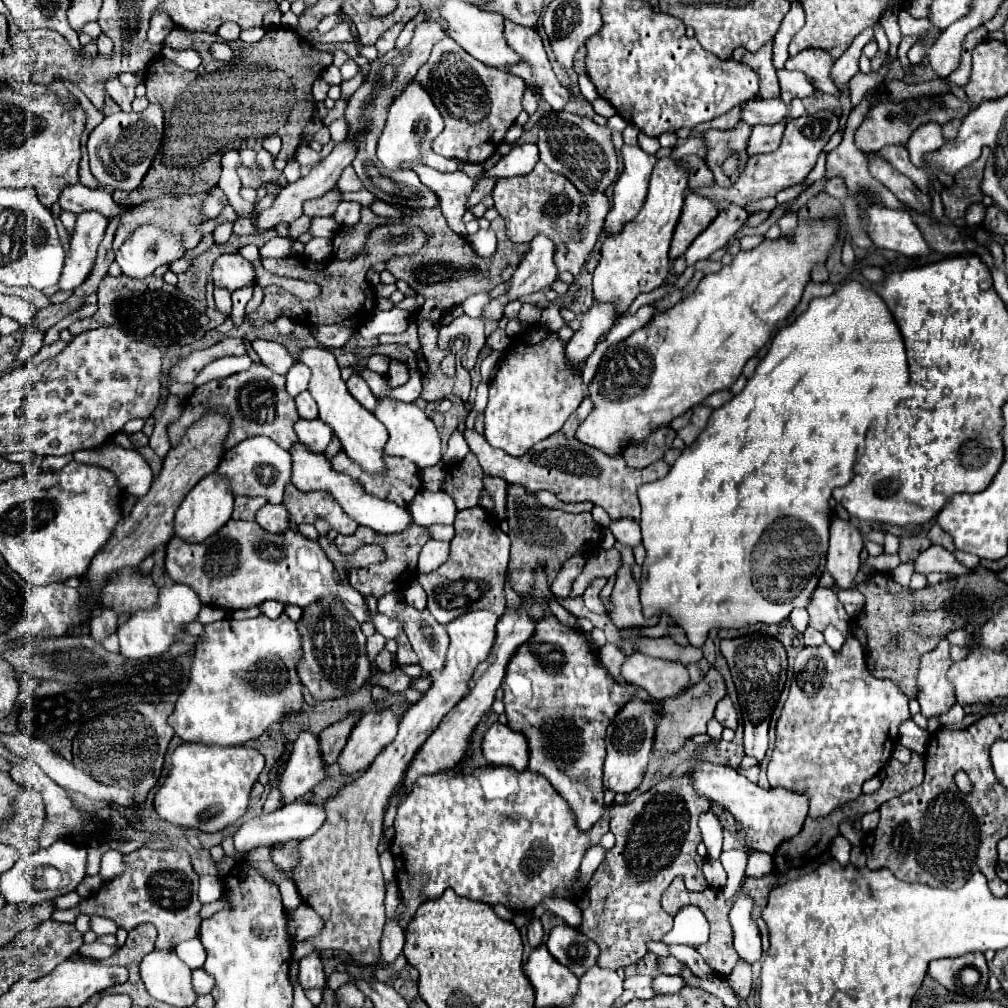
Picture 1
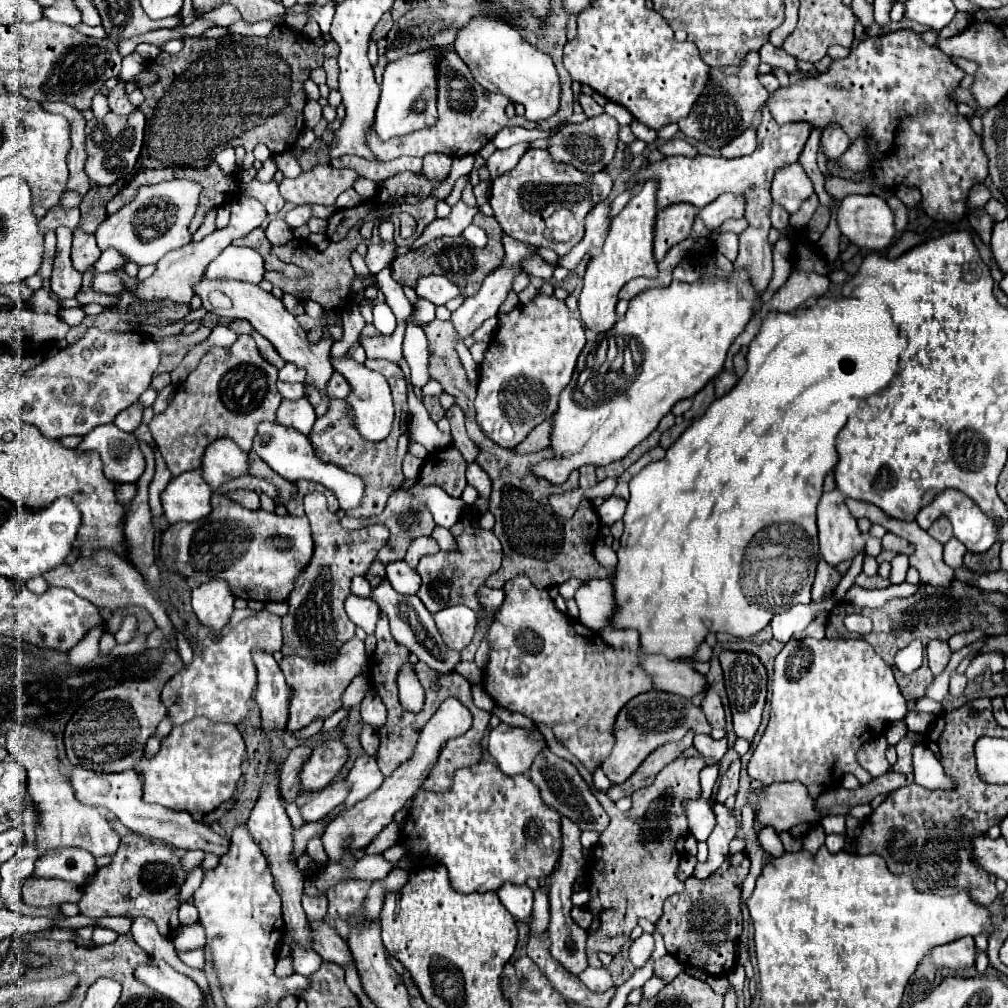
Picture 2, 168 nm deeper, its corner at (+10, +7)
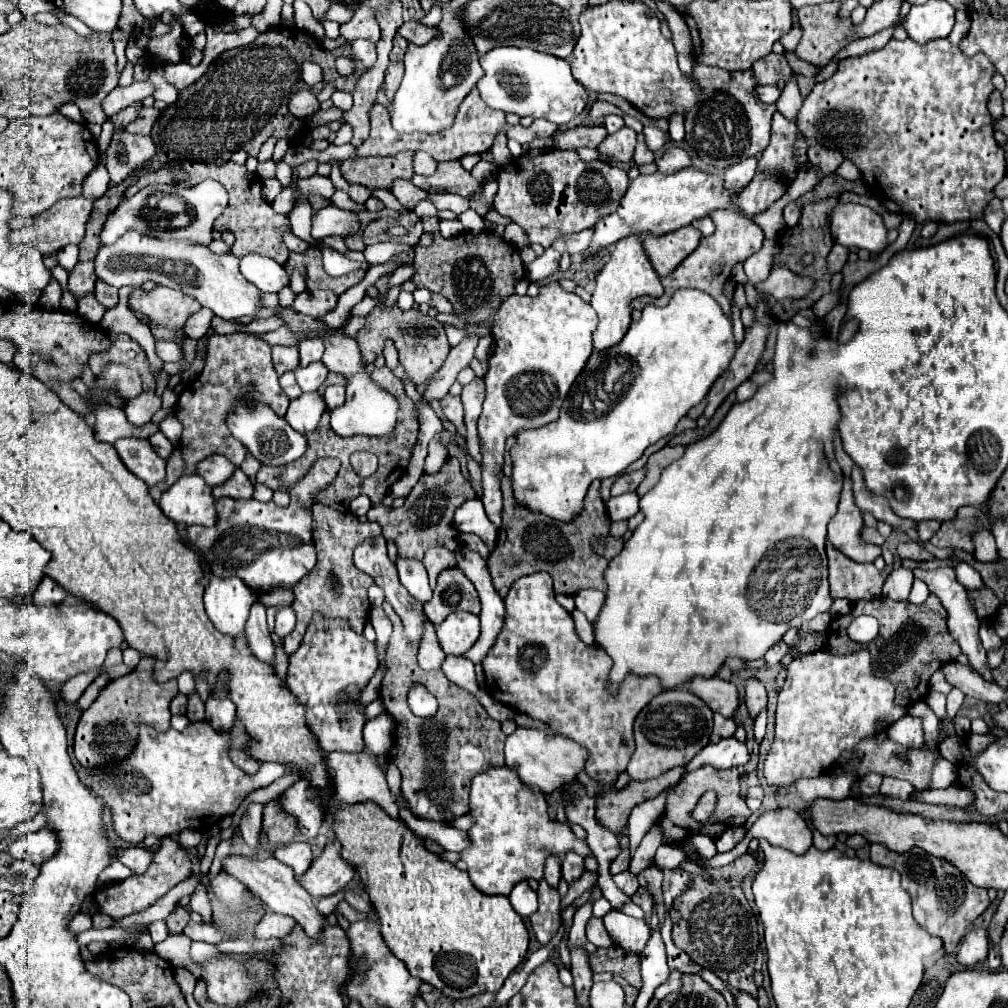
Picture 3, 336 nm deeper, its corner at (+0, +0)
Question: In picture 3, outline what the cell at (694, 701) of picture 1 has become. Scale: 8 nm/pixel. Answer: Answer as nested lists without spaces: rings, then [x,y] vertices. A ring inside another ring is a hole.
[[[672,768],[670,772],[664,772],[662,776],[654,778],[654,780],[644,780],[644,782],[628,782],[622,790],[606,790],[596,798],[596,820],[608,828],[610,832],[616,834],[616,838],[620,838],[622,828],[626,828],[628,824],[628,816],[632,812],[634,806],[656,798],[662,790],[666,790],[668,786],[674,786],[680,776],[682,776],[684,768]]]

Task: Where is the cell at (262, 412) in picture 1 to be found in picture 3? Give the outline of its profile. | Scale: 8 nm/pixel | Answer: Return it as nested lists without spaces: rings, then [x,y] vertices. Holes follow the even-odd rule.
[[[234,332],[226,336],[212,334],[208,340],[208,360],[202,374],[194,380],[194,384],[190,382],[178,398],[176,416],[184,426],[180,438],[180,448],[186,462],[184,474],[194,474],[196,464],[210,454],[222,454],[236,466],[240,466],[240,462],[248,456],[246,448],[230,434],[226,426],[226,414],[240,398],[268,402],[268,406],[278,416],[286,414],[290,402],[278,384],[278,374],[272,366],[268,342],[244,332]]]

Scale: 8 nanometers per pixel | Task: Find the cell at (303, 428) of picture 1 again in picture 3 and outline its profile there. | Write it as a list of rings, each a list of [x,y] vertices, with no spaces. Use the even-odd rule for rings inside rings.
[[[310,392],[310,394],[300,394],[298,398],[290,400],[288,412],[286,412],[286,422],[298,430],[300,434],[306,434],[310,430],[314,430],[314,426],[318,424],[320,416],[326,410],[326,402],[322,398],[320,392]]]

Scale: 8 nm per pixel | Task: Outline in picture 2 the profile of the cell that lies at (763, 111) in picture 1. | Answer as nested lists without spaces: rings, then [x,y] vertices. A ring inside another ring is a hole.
[[[906,29],[894,31],[882,37],[868,37],[860,41],[846,59],[836,59],[826,73],[816,79],[798,81],[790,87],[780,87],[770,93],[766,107],[778,123],[808,121],[814,127],[824,129],[826,123],[836,121],[852,137],[866,137],[868,151],[874,155],[874,177],[886,189],[900,185],[920,187],[922,207],[934,221],[960,221],[966,215],[966,197],[976,183],[984,183],[988,177],[988,159],[970,123],[956,111],[956,103],[948,97],[964,77],[948,57],[942,55],[936,45],[926,45],[920,35]]]

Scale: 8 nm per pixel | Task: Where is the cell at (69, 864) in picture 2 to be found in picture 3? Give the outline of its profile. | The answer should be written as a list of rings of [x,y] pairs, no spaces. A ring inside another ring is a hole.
[[[112,862],[110,866],[106,866],[106,868],[102,870],[102,876],[100,876],[98,884],[126,880],[126,878],[130,878],[130,876],[134,876],[134,874],[136,874],[136,872],[132,872],[132,870],[130,870],[130,868],[126,868],[124,864],[120,864],[120,862]]]

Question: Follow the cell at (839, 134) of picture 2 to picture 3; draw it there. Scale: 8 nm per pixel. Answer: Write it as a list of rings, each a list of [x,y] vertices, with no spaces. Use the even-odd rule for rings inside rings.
[[[810,146],[810,150],[808,150],[808,162],[812,164],[812,166],[816,166],[820,172],[822,172],[822,176],[826,176],[826,174],[834,174],[836,172],[836,168],[842,164],[842,154],[840,152],[836,152],[836,150],[830,150],[830,148],[822,148],[822,146]]]

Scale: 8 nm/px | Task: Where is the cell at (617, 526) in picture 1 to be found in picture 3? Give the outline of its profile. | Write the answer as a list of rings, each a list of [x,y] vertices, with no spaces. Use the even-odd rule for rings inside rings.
[[[626,492],[626,494],[620,494],[620,496],[614,496],[606,502],[606,508],[608,508],[608,516],[612,522],[616,520],[626,520],[626,518],[632,518],[636,512],[638,512],[638,494],[636,492]]]

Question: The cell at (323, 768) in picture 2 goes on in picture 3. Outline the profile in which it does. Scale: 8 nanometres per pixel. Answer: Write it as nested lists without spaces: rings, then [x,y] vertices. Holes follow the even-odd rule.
[[[294,782],[284,794],[278,796],[278,806],[298,820],[298,830],[314,838],[324,820],[324,800],[308,782]]]

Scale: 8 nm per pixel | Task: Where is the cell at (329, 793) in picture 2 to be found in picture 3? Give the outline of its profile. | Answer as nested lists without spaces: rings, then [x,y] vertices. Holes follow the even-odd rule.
[[[332,752],[326,754],[328,766],[334,772],[334,790],[336,790],[336,802],[342,804],[356,804],[356,802],[366,802],[372,800],[380,804],[392,818],[399,817],[399,808],[388,790],[386,776],[378,764],[378,758],[368,754],[368,752]]]

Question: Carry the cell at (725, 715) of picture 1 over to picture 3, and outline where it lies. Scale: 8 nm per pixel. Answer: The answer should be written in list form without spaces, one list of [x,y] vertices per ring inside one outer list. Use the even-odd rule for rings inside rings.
[[[714,714],[714,730],[710,736],[710,742],[716,744],[722,738],[730,738],[736,732],[736,722],[732,718],[724,718],[722,714]]]

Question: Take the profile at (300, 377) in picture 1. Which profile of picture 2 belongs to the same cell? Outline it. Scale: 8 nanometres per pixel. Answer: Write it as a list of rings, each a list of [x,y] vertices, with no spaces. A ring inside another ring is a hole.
[[[286,363],[280,371],[278,371],[278,379],[280,381],[288,381],[288,383],[302,383],[304,381],[304,371],[298,369],[292,363]]]

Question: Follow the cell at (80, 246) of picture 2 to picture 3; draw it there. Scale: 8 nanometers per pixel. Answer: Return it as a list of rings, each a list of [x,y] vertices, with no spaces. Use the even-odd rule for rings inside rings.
[[[78,262],[68,276],[68,290],[72,292],[74,300],[78,302],[82,296],[86,296],[94,290],[94,282],[96,282],[96,276],[94,276],[92,262]]]

